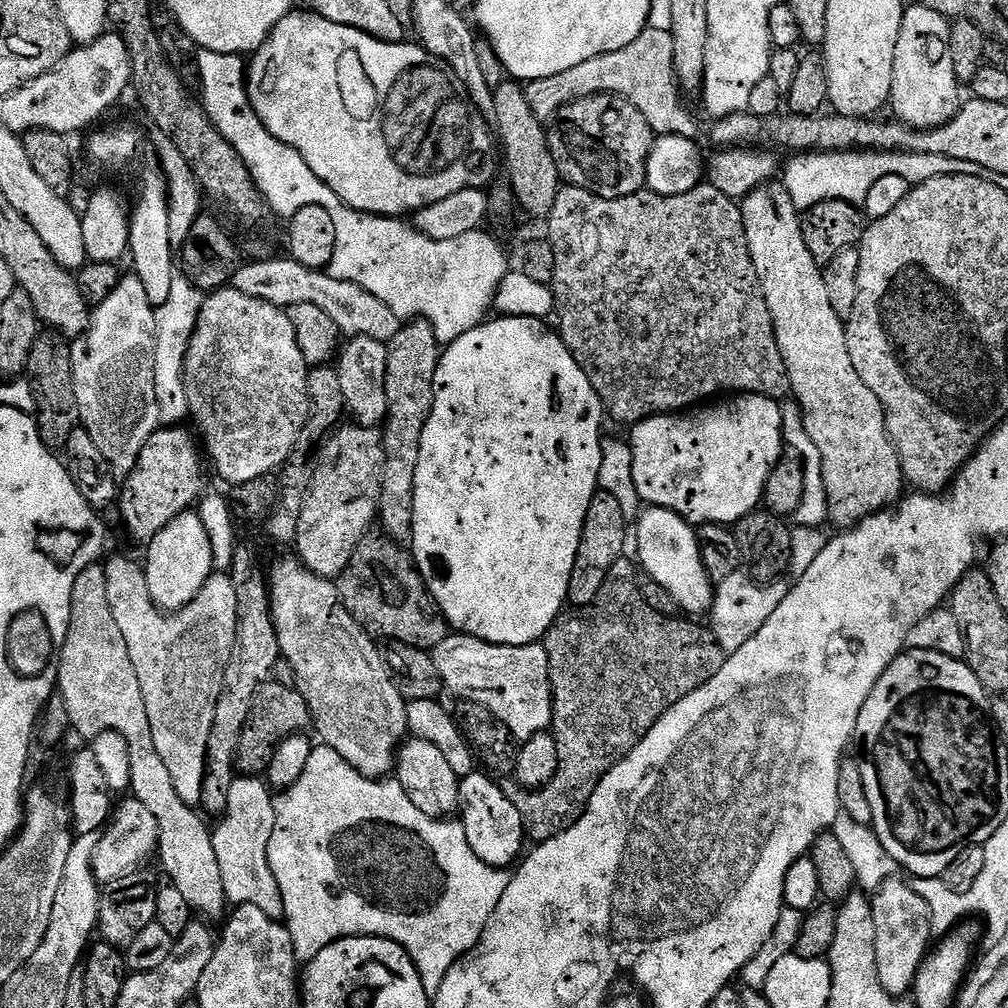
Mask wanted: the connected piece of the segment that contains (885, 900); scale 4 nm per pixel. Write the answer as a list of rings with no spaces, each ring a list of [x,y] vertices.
[[[900,878],[887,880],[885,884],[871,897],[872,917],[874,918],[874,934],[876,935],[876,965],[878,966],[878,978],[881,986],[891,996],[904,998],[904,995],[913,991],[916,983],[916,972],[924,962],[926,951],[929,949],[928,928],[930,932],[930,920],[926,915],[924,901],[913,887],[903,884]]]

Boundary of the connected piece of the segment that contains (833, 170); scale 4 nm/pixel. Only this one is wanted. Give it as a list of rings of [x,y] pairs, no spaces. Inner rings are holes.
[[[809,152],[793,157],[784,172],[782,183],[790,194],[797,210],[814,206],[827,200],[845,200],[851,204],[862,206],[866,202],[866,194],[870,194],[870,186],[886,178],[886,174],[898,174],[898,178],[906,178],[909,186],[926,182],[939,176],[975,176],[978,169],[974,164],[961,160],[938,158],[926,154],[910,154],[909,152]]]

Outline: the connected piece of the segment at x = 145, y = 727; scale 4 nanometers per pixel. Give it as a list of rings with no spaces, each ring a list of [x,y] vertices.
[[[99,563],[82,570],[74,582],[70,630],[62,639],[64,645],[60,651],[56,683],[58,695],[62,702],[66,702],[66,714],[70,714],[71,731],[85,736],[88,742],[106,730],[117,732],[123,738],[130,754],[131,795],[142,802],[150,814],[154,814],[154,822],[158,824],[156,846],[158,860],[160,856],[160,864],[164,867],[163,875],[178,886],[193,913],[200,915],[201,912],[209,916],[204,917],[209,921],[218,919],[220,915],[223,917],[226,901],[222,874],[218,871],[209,825],[204,825],[205,817],[199,811],[178,798],[174,782],[154,747],[154,734],[150,730],[150,718],[146,715],[142,686],[138,686],[138,674],[134,674],[134,662],[130,662],[126,638],[122,638],[122,630],[118,630],[118,621],[110,611],[110,601],[106,598],[106,574]]]

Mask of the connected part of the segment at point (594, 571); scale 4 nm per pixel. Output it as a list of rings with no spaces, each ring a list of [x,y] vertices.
[[[597,491],[590,502],[590,510],[586,510],[586,522],[582,526],[582,538],[578,542],[578,554],[574,562],[574,570],[570,574],[567,603],[573,609],[585,608],[594,598],[598,598],[598,590],[608,581],[614,562],[625,555],[624,543],[630,540],[630,520],[623,516],[622,508],[613,494]]]

